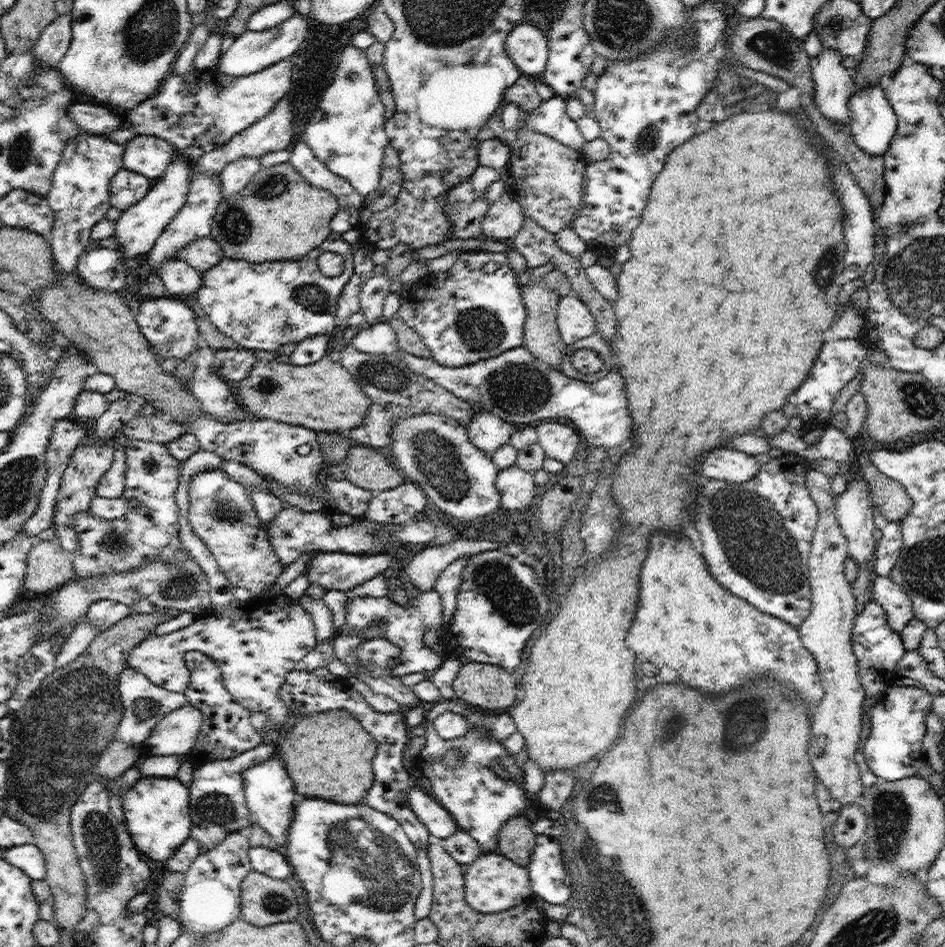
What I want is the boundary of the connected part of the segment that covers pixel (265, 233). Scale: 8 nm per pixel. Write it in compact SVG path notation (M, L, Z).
M283 162L262 167L244 190L222 198L210 237L220 243L228 258L252 263L297 260L332 235L331 220L338 209L334 194L312 186L289 162Z

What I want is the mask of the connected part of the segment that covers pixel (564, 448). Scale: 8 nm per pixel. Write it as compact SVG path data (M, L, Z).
M545 419L534 425L538 436L538 445L545 452L545 457L558 460L566 466L580 446L580 432L563 420Z

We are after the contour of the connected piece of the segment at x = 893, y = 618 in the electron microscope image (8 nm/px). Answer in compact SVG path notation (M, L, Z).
M890 575L875 576L872 590L873 600L882 605L888 624L899 634L904 626L915 618L912 600Z

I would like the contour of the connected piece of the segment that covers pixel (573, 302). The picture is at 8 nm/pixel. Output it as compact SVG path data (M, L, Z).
M576 294L564 295L559 300L557 327L567 345L596 333L595 326L594 316Z

